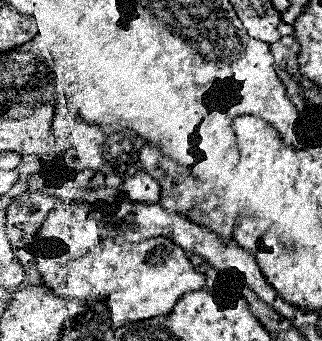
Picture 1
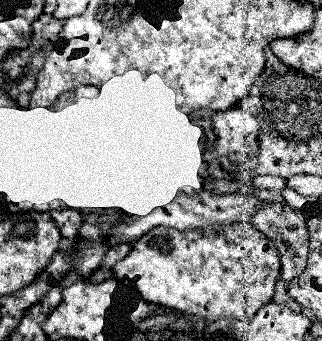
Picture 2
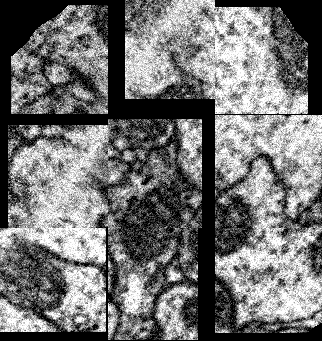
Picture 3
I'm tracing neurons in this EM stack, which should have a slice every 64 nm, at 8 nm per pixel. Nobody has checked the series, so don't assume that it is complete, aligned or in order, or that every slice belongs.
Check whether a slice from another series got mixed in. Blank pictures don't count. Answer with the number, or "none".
none

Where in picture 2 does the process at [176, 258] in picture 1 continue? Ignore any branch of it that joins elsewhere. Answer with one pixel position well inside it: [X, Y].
[215, 272]

